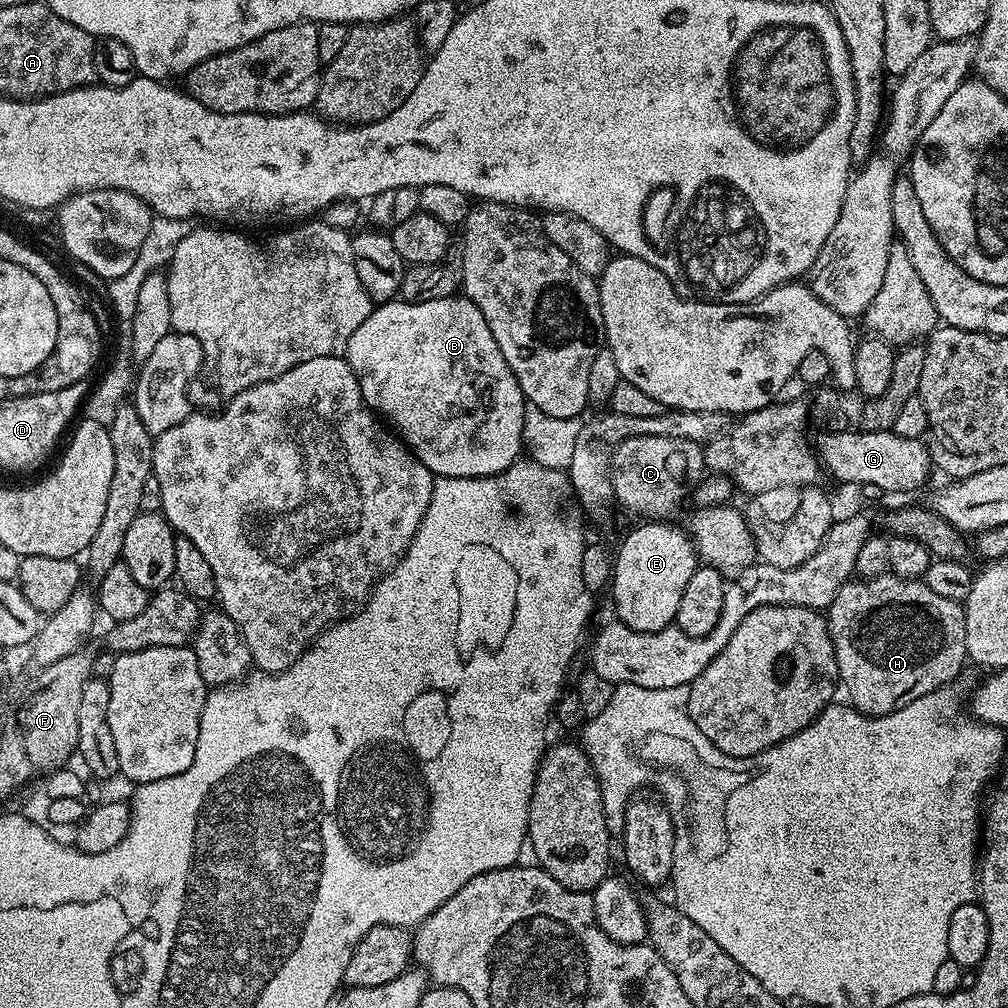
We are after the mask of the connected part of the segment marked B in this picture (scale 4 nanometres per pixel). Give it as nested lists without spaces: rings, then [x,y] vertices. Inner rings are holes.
[[[457,294],[417,304],[410,304],[407,300],[399,298],[377,303],[366,318],[366,322],[362,322],[362,326],[358,326],[358,330],[354,330],[354,334],[350,334],[346,359],[358,377],[362,398],[367,402],[369,408],[383,417],[395,429],[399,439],[403,440],[412,449],[412,453],[431,470],[433,477],[478,478],[479,476],[493,476],[506,471],[510,465],[521,459],[524,446],[526,401],[506,358],[502,358],[502,350],[498,350],[498,342],[494,342],[494,334],[490,334],[490,326],[486,326],[486,318],[482,318],[482,310],[478,310],[478,306],[474,306],[474,302],[470,302],[467,296]]]

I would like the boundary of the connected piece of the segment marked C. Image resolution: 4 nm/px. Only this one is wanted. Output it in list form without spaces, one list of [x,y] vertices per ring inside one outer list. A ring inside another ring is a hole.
[[[630,437],[616,446],[612,454],[611,478],[615,503],[634,512],[642,512],[648,518],[668,518],[683,500],[687,501],[690,489],[699,484],[705,475],[704,449],[699,443],[686,438]]]

